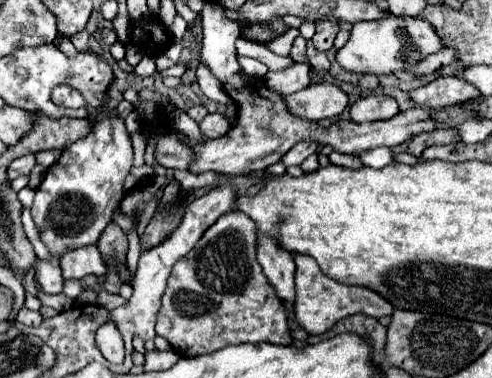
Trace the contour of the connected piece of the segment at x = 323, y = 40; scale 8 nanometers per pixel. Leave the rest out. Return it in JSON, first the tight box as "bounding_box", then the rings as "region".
{"bounding_box":[313,21,339,51],"region":[[[317,21],[317,33],[313,35],[313,45],[321,51],[329,51],[333,47],[333,39],[337,35],[339,27],[337,23],[331,23],[331,21]]]}

